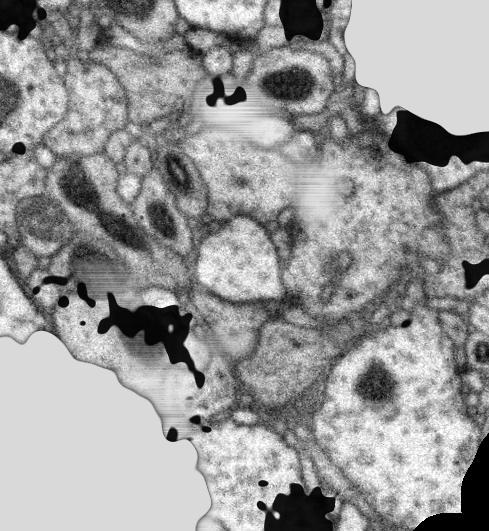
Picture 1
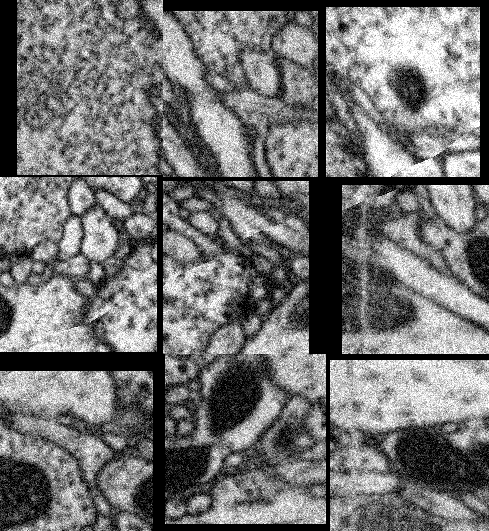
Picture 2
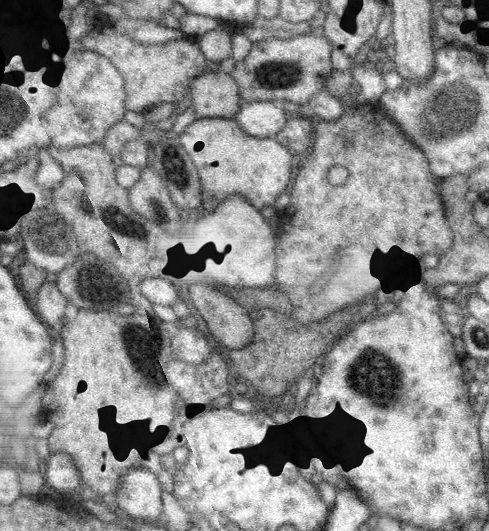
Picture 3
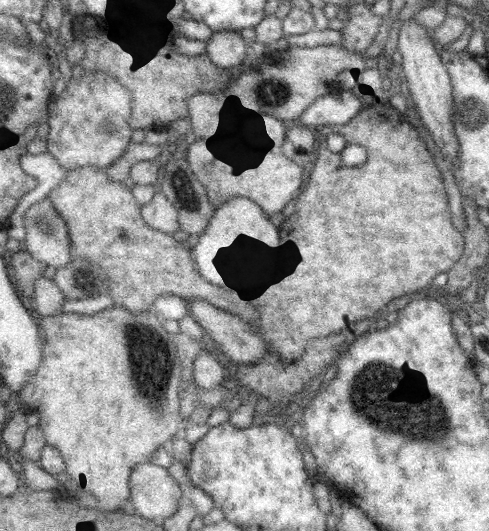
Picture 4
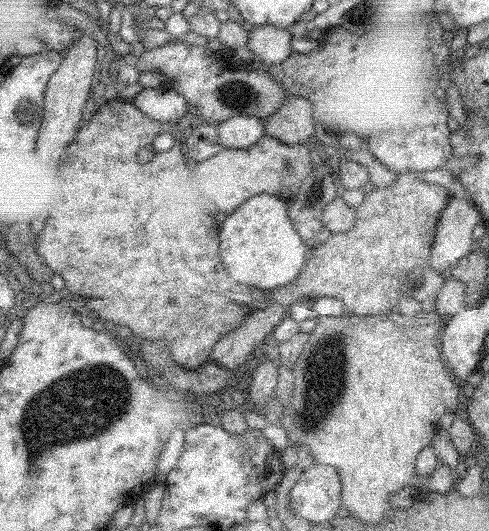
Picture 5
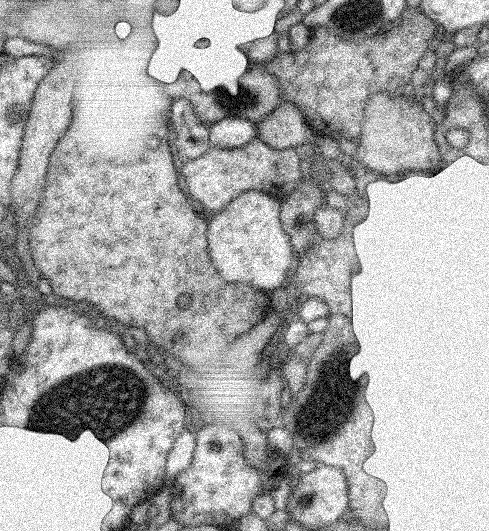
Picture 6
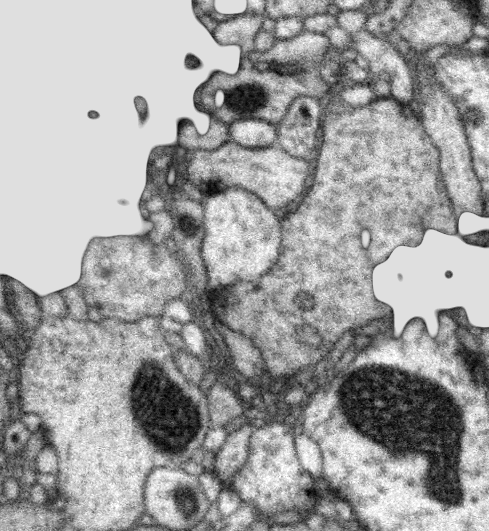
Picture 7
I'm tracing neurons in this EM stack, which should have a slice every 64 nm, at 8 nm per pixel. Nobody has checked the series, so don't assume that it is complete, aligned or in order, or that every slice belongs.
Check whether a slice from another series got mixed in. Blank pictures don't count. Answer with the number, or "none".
2

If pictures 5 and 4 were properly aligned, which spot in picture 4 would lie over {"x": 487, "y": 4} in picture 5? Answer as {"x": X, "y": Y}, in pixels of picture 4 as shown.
{"x": 12, "y": 4}

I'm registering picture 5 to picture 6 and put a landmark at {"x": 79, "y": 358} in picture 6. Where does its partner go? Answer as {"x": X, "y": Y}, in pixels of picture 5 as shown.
{"x": 68, "y": 358}

